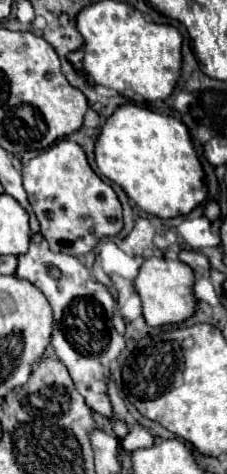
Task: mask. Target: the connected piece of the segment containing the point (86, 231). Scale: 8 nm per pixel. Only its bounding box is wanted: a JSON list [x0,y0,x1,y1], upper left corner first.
[23,140,123,256]

